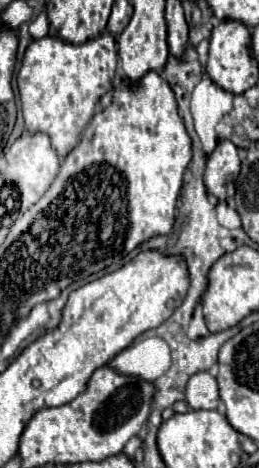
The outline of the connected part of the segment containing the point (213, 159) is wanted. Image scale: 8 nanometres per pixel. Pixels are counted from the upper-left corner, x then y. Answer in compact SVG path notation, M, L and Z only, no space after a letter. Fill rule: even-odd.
M219 140L217 148L207 156L207 170L205 170L205 186L207 192L225 200L227 196L235 194L233 180L239 176L239 154L237 146L231 140Z

